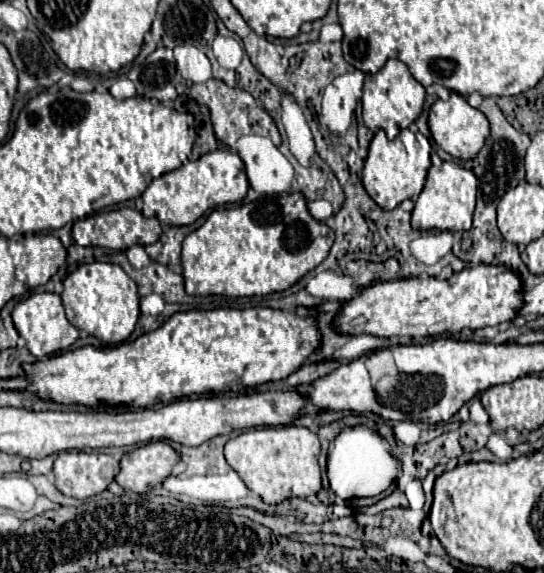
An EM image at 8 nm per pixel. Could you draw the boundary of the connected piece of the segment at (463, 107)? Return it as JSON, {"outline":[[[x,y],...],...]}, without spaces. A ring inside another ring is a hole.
{"outline":[[[452,94],[450,100],[436,100],[430,108],[428,126],[430,126],[434,142],[444,152],[448,152],[450,156],[460,158],[460,160],[472,160],[480,152],[480,148],[484,146],[484,142],[490,134],[488,118],[478,108],[472,108],[460,94]]]}

